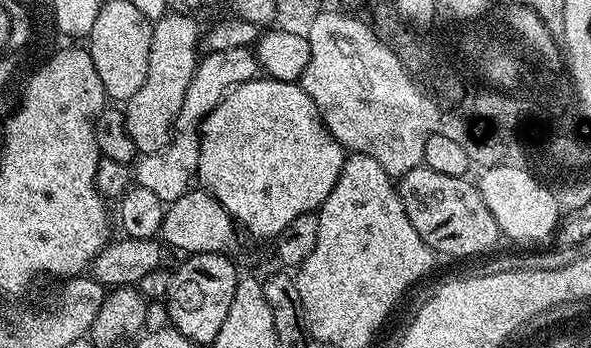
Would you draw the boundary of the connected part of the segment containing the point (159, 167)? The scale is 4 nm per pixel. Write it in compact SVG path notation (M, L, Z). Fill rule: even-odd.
M248 47L230 49L230 51L208 52L204 54L195 67L193 79L185 91L185 100L175 116L172 129L174 137L168 148L158 156L146 154L135 167L136 184L151 191L164 204L171 204L192 188L198 176L200 161L200 141L198 135L202 130L204 118L213 112L236 86L256 80L261 68L256 54Z

